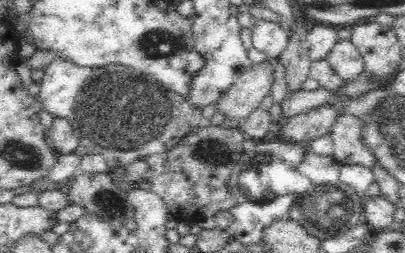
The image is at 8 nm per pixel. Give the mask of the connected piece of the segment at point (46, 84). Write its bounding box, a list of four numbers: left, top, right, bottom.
[39,59,206,168]

